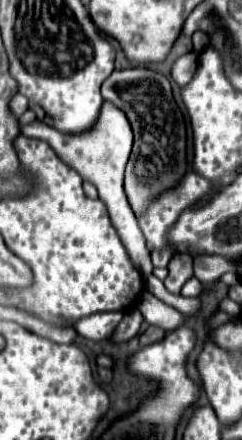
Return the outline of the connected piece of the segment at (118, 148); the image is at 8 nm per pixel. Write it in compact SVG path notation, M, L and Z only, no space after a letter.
M104 102L102 110L100 110L98 124L88 134L68 136L68 134L62 134L62 132L54 130L52 126L44 124L44 122L38 122L38 120L32 122L32 124L20 126L20 132L26 134L26 136L30 136L30 138L40 138L40 140L48 142L66 164L74 166L84 180L90 180L98 188L98 196L108 206L112 224L118 230L118 234L120 234L126 250L134 252L134 242L142 242L144 236L140 234L140 228L136 226L134 212L130 208L130 202L128 202L128 198L124 194L124 186L122 186L124 166L126 166L130 150L132 150L132 128L130 128L128 118L124 116L124 112L120 112L110 102Z

